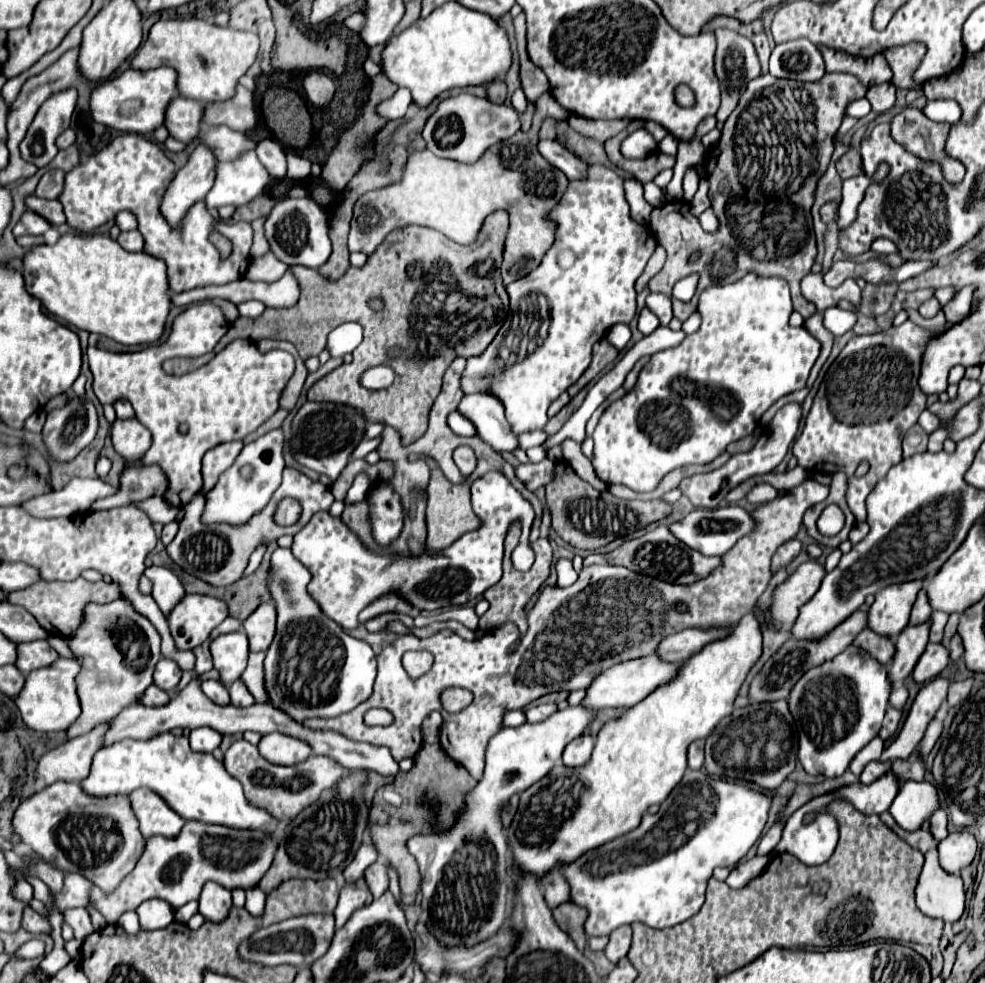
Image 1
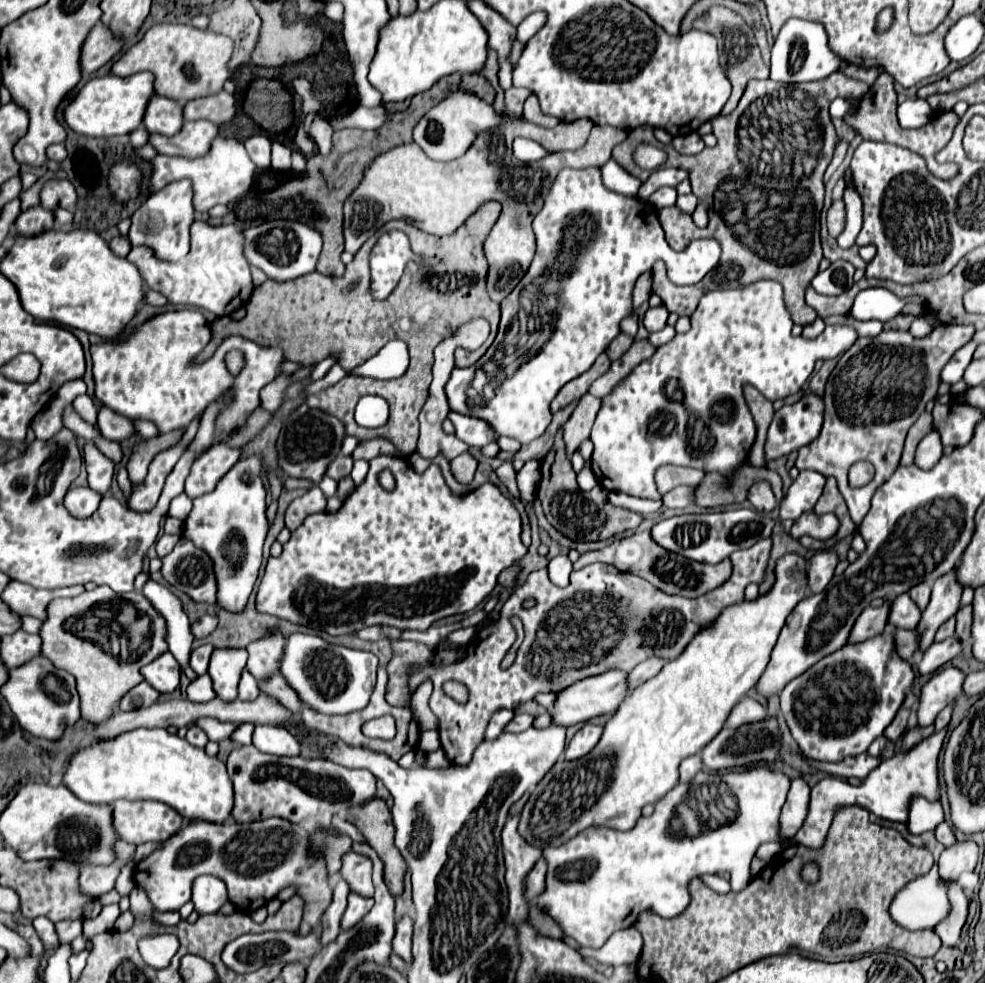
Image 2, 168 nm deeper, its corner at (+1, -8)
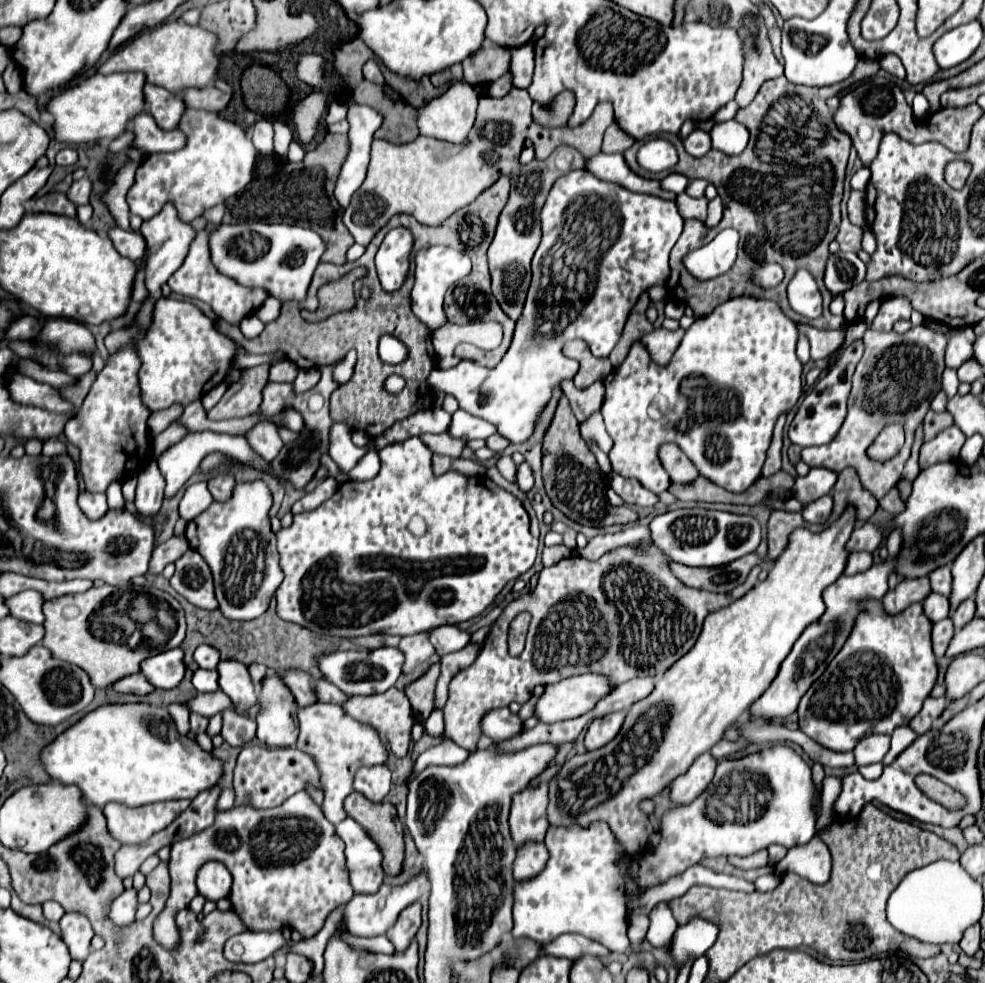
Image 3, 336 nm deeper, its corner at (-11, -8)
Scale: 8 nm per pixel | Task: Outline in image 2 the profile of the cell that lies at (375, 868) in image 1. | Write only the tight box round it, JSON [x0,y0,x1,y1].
[341,853,373,897]

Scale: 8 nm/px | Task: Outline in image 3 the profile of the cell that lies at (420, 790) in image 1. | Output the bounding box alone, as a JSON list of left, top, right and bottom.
[343,791,405,875]

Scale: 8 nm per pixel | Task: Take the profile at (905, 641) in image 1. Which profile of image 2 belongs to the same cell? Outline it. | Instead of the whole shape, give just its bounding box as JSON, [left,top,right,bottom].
[917,573,961,653]

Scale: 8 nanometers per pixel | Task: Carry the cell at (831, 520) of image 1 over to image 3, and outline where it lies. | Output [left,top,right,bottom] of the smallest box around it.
[803,493,833,525]

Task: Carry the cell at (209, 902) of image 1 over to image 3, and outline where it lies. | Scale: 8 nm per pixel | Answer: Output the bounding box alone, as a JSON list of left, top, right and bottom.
[197,861,231,899]

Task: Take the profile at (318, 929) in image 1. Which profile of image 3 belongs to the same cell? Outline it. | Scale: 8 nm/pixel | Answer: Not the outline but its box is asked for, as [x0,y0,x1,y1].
[225,931,289,963]

